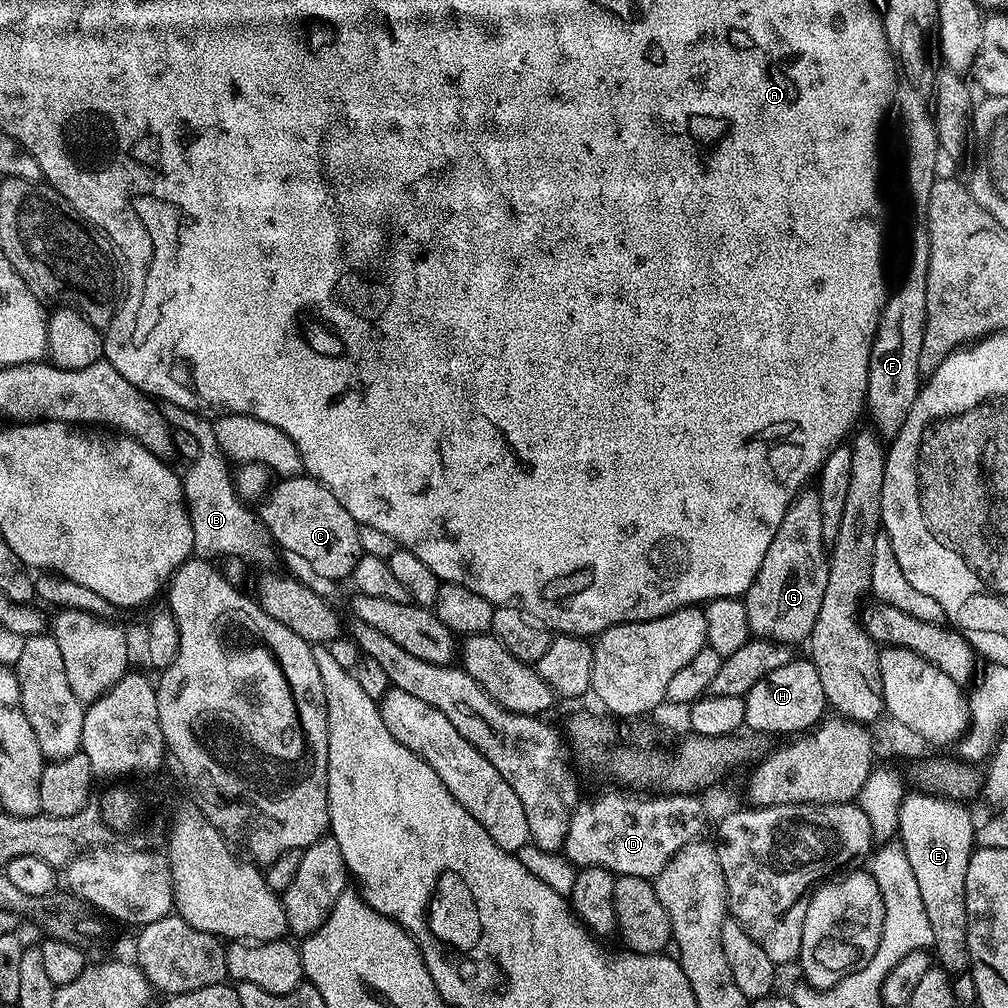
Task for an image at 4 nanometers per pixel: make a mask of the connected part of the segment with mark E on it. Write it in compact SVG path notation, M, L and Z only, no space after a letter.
M909 791L900 802L900 830L898 842L903 846L906 858L910 858L910 867L914 869L914 879L922 893L922 903L930 917L930 930L934 930L932 948L938 959L939 967L950 974L957 974L969 967L968 963L968 915L966 914L966 870L974 851L974 841L978 831L972 825L972 816L959 800L951 800L943 794L931 791Z

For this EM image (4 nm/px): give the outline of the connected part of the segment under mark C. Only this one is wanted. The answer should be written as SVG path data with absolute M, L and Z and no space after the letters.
M307 474L280 478L268 488L262 503L264 505L258 511L259 523L266 529L267 535L269 532L280 543L281 549L302 554L302 558L314 566L321 581L347 581L351 577L362 555L358 542L360 525L348 513L346 506L330 494L328 487Z

